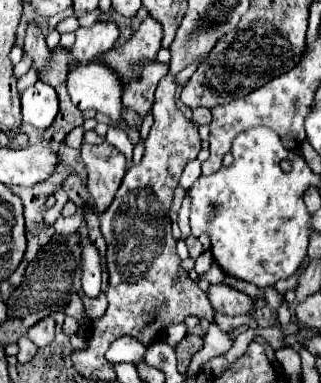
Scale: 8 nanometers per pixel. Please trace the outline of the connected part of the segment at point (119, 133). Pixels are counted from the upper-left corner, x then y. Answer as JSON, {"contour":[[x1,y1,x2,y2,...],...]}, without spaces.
{"contour":[[109,126,109,130,107,130,107,142,109,144,113,144,121,154,125,154,125,158,131,162,133,155,133,144,131,144,131,140,129,140,129,136,127,136,127,132,123,130,123,128,115,128,115,126]]}

